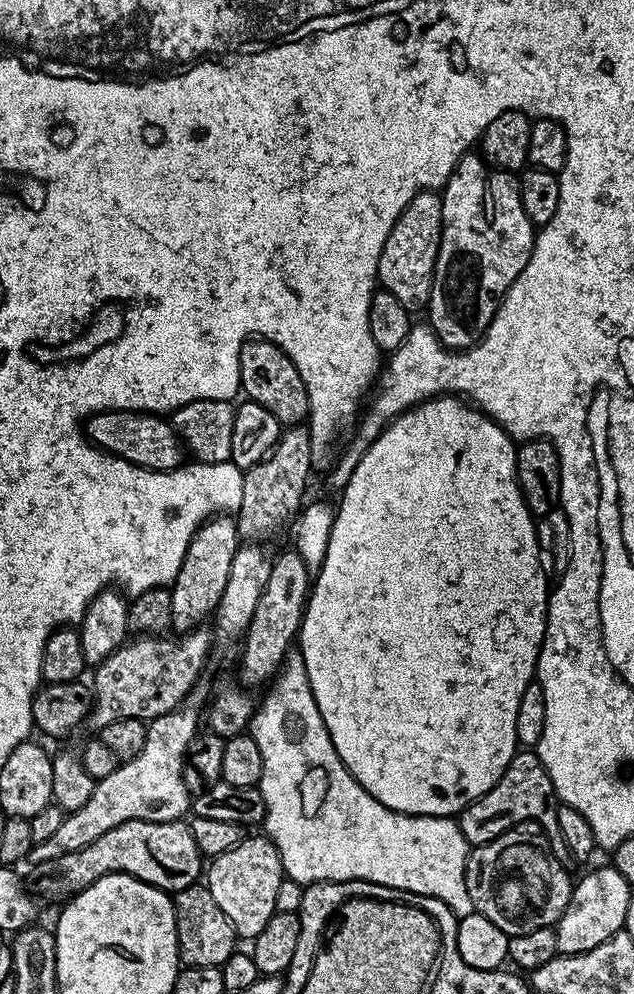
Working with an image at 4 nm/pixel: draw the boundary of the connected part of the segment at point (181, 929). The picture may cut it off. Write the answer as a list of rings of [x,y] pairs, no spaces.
[[[203,883],[191,884],[186,886],[186,890],[175,893],[172,896],[172,905],[176,915],[176,941],[180,951],[181,965],[219,968],[226,962],[226,958],[230,958],[232,952],[237,951],[238,937],[234,926],[230,922],[230,918],[226,918],[226,914],[222,914],[222,906],[218,906],[218,902],[214,902],[214,894],[210,894],[210,890]]]

